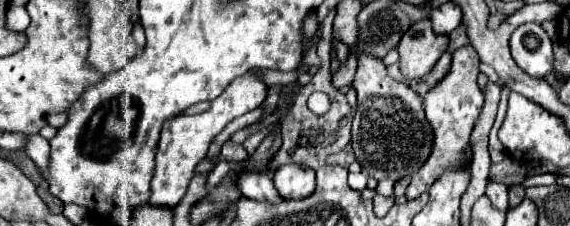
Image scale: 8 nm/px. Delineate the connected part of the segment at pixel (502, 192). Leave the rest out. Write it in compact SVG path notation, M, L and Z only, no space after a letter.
M490 182L486 188L486 196L490 198L492 206L496 206L496 210L508 210L508 188L496 182Z

